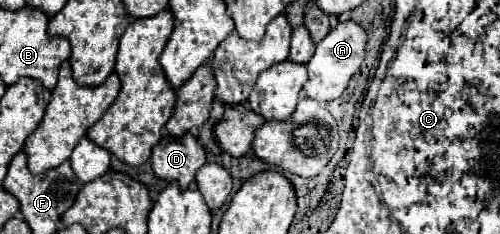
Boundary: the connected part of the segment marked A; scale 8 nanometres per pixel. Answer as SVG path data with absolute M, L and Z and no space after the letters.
M339 22L317 46L313 58L307 64L309 80L303 86L305 96L317 102L331 102L343 94L351 76L361 68L365 60L365 46L367 46L367 32L357 22Z

